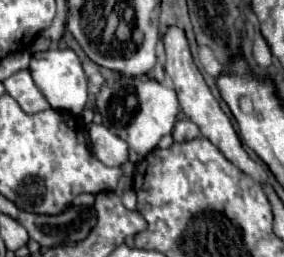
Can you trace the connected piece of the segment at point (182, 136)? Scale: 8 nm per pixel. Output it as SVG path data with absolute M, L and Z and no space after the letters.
M189 119L177 121L175 129L173 129L173 137L175 137L175 141L191 141L191 139L199 137L199 127Z

